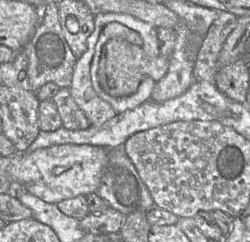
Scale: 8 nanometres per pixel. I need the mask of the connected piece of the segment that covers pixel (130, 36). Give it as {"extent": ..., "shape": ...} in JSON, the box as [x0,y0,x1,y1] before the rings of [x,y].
{"extent":[90,22,143,96],"shape":[[[111,22],[103,28],[95,45],[90,67],[91,83],[93,82],[97,95],[103,93],[107,96],[107,93],[103,91],[99,84],[97,72],[102,48],[106,44],[106,42],[112,38],[121,38],[128,41],[131,44],[138,46],[142,46],[143,44],[140,35],[136,31],[126,27],[121,23]]]}

